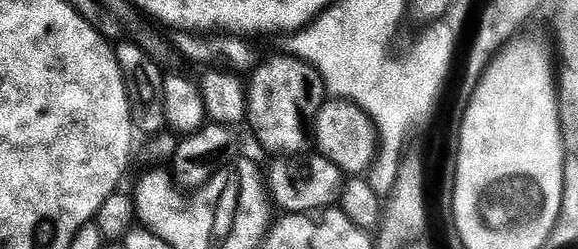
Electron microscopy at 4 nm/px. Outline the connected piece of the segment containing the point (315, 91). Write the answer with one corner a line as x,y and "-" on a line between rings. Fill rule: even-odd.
284,56
285,58
271,57
254,71
247,82
248,117
247,126
253,129
257,142
269,154
273,156
301,156
306,153
305,145
310,145
311,131
314,129
317,113
321,105
327,100
325,81
314,66
300,58

